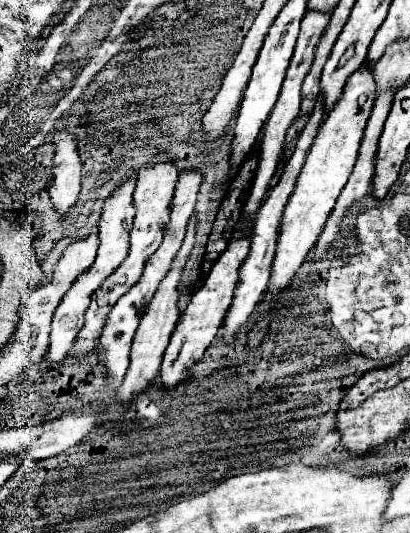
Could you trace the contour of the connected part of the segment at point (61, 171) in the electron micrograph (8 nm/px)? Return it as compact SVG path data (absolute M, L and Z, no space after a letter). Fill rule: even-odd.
M65 128L53 134L55 158L53 158L53 180L49 194L55 210L67 214L75 206L81 190L81 158L77 152L77 138Z

